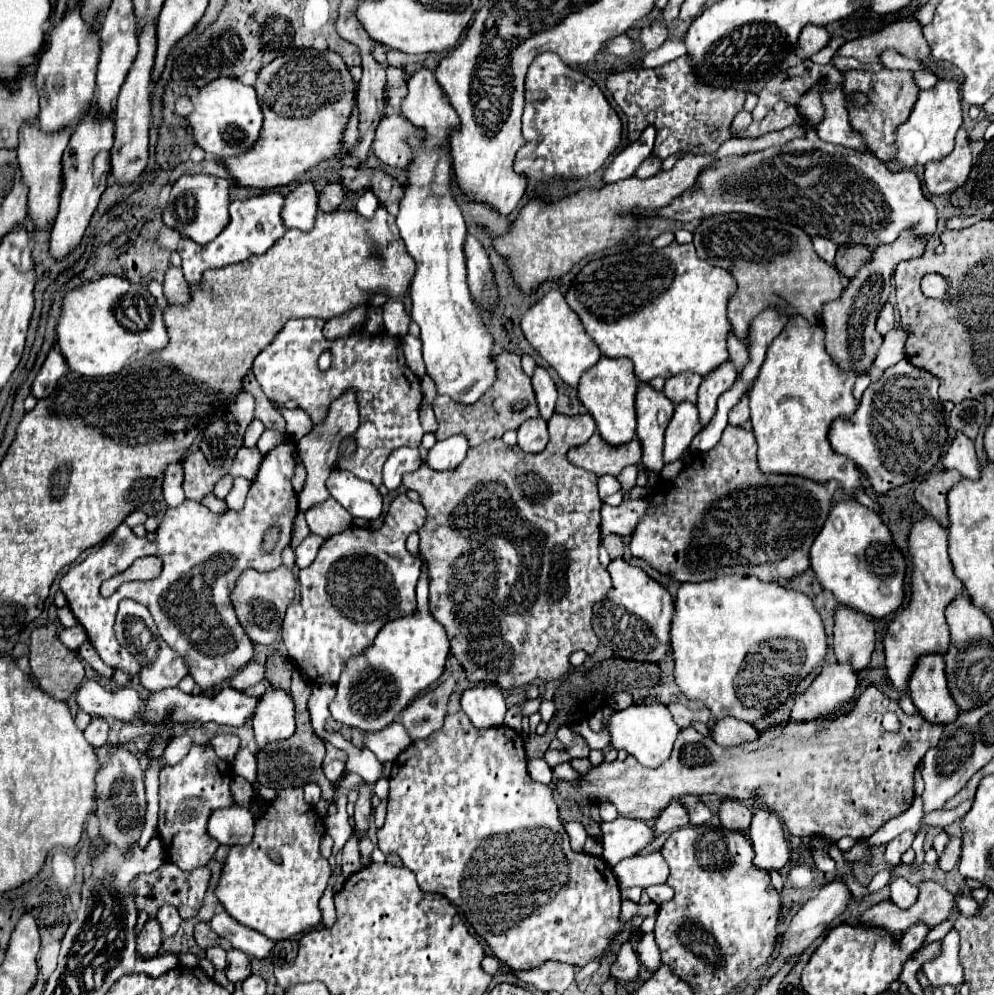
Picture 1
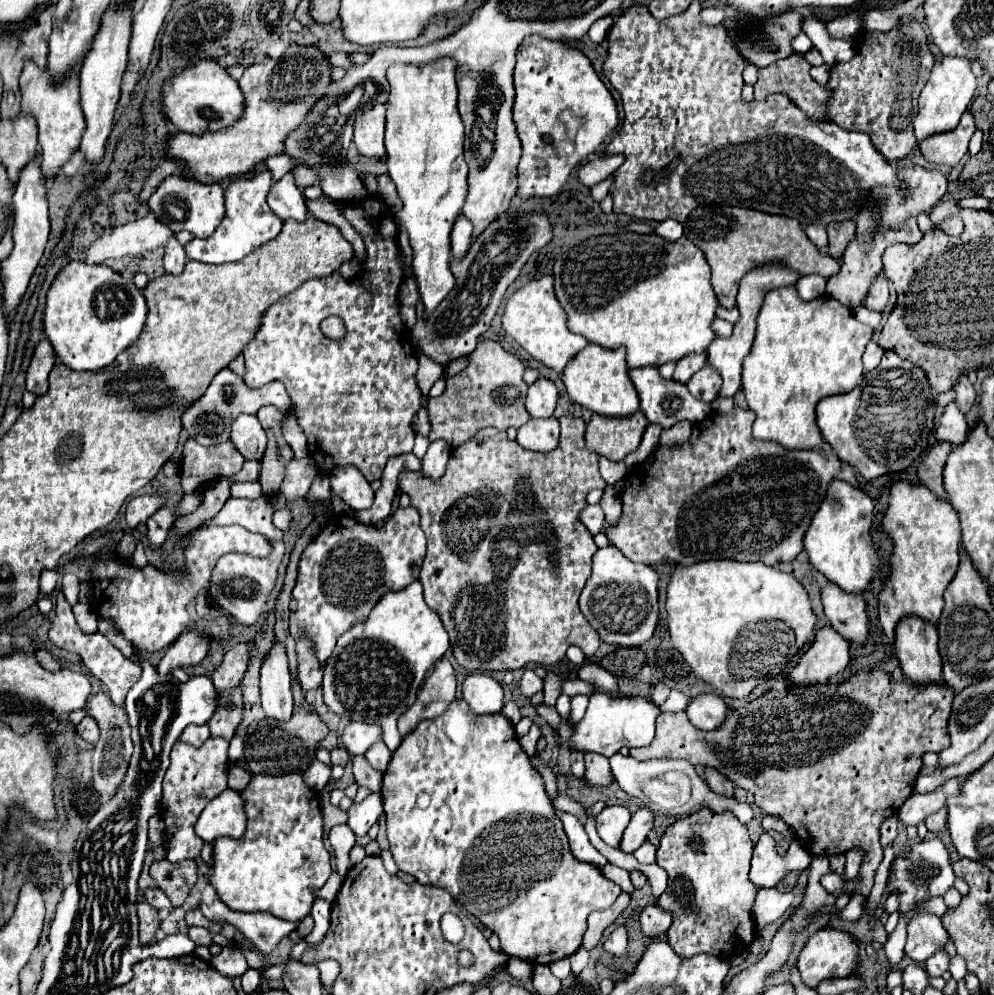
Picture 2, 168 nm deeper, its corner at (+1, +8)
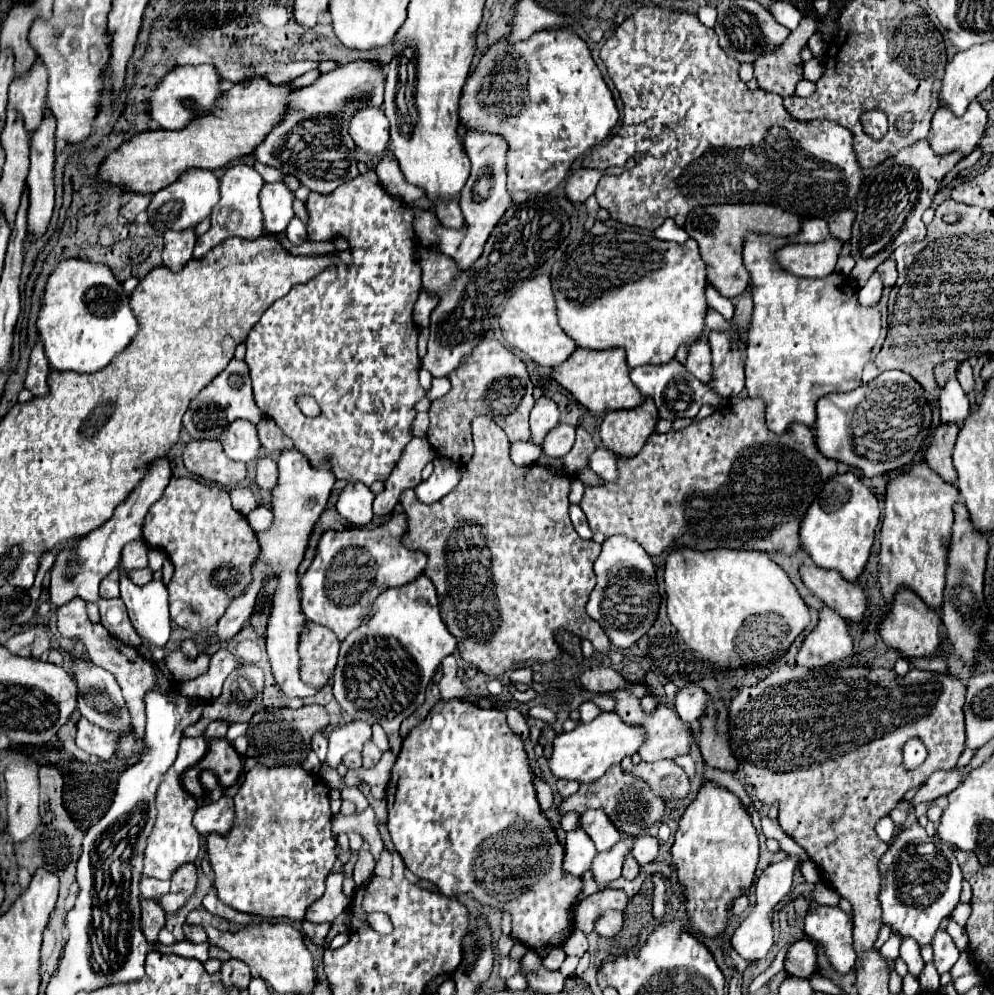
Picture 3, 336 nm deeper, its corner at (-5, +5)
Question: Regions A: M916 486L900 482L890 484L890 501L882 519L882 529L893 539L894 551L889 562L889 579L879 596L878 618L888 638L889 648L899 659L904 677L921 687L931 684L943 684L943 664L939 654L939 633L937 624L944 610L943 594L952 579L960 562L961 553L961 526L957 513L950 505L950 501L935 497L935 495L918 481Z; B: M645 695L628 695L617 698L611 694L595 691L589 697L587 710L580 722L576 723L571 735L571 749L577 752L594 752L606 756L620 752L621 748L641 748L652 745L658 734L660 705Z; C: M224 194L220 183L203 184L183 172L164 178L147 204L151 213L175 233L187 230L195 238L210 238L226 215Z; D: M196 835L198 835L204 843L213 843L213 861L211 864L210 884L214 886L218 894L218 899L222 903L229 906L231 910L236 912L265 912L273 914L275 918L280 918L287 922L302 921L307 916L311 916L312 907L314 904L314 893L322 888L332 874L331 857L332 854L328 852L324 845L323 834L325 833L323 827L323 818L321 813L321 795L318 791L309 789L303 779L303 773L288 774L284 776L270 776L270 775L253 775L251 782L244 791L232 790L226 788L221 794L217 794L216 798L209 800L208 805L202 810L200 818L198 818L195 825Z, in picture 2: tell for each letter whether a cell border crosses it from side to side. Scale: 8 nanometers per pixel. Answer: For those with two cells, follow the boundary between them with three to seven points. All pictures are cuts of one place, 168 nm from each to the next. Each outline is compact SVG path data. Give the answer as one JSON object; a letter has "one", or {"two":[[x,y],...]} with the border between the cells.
{"A":{"two":[[936,626],[916,615],[905,617],[896,626],[892,650]]},"B":"one","C":"one","D":{"two":[[242,791],[245,816],[247,818],[245,831],[239,837],[221,836],[212,842]]}}

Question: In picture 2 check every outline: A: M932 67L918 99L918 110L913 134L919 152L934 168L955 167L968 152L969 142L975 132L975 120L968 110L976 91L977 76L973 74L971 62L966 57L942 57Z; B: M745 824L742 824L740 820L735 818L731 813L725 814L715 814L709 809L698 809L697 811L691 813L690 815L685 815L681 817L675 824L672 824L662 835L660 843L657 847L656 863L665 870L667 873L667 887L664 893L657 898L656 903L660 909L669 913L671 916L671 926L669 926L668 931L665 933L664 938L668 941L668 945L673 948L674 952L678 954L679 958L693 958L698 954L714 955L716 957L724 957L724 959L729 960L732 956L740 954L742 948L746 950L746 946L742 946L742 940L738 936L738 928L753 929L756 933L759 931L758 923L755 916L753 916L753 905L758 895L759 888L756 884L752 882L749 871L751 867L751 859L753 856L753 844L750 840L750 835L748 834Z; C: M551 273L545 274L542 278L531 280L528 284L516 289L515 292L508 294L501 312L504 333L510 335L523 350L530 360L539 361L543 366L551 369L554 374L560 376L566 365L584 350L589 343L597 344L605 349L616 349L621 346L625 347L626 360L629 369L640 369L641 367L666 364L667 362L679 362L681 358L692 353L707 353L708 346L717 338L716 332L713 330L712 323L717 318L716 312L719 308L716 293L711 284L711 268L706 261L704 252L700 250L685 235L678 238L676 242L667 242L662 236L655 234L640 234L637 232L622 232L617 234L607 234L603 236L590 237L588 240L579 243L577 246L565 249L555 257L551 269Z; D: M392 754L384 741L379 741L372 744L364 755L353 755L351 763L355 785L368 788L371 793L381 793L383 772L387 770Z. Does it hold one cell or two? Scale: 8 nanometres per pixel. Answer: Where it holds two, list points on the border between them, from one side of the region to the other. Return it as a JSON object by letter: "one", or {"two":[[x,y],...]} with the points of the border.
{"A":{"two":[[967,110],[959,117],[955,128],[948,132],[928,137],[918,146]]},"B":"one","C":{"two":[[551,272],[554,293],[565,312],[567,327],[572,332],[583,335],[588,343]]},"D":{"two":[[364,755],[363,757],[382,773]]}}

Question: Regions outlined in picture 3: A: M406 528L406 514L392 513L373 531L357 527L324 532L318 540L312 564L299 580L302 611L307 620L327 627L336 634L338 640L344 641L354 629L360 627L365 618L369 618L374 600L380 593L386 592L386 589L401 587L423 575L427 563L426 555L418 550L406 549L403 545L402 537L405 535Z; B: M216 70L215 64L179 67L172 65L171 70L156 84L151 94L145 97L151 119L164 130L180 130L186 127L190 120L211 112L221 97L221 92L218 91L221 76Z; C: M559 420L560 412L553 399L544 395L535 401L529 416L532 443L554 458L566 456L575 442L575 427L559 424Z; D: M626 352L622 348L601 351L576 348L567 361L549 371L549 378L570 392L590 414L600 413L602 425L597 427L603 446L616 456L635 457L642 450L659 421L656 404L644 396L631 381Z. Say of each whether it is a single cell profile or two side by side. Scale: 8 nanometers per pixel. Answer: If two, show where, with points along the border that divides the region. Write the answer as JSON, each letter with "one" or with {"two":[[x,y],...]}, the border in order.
{"A":"one","B":"one","C":{"two":[[558,423],[545,436],[541,447]]},"D":{"two":[[645,396],[635,406],[627,409],[609,410],[601,415]]}}

